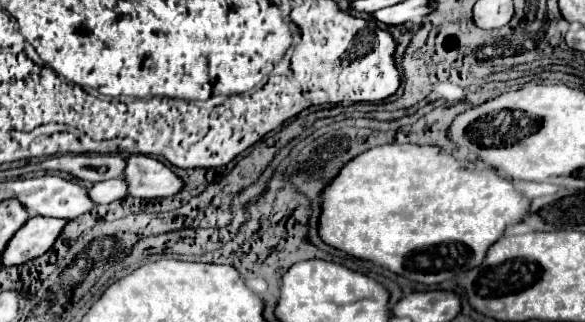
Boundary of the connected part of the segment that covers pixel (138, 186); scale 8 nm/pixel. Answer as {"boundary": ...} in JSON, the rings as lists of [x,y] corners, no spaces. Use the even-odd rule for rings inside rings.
{"boundary":[[[143,154],[129,156],[125,180],[129,180],[129,194],[137,198],[175,196],[185,188],[185,180],[173,174],[171,168],[157,158]]]}

